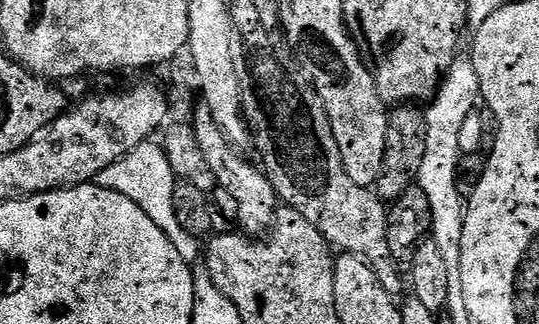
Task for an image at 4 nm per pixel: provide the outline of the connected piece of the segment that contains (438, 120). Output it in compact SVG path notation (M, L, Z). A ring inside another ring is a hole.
M458 58L425 112L427 154L423 154L423 166L417 175L417 184L423 190L423 194L427 194L427 202L431 202L431 238L443 253L443 258L447 262L447 272L453 272L453 292L463 292L463 284L457 284L466 209L463 192L461 196L460 190L457 189L457 159L461 160L463 156L459 148L459 130L462 129L467 114L471 114L478 107L480 94L479 78L475 74L472 59Z

